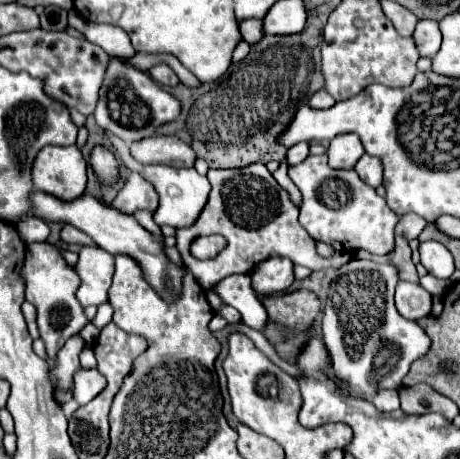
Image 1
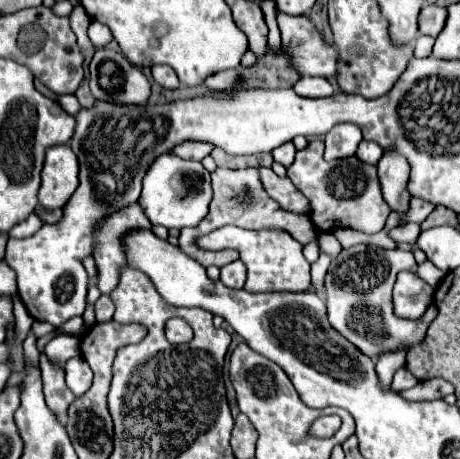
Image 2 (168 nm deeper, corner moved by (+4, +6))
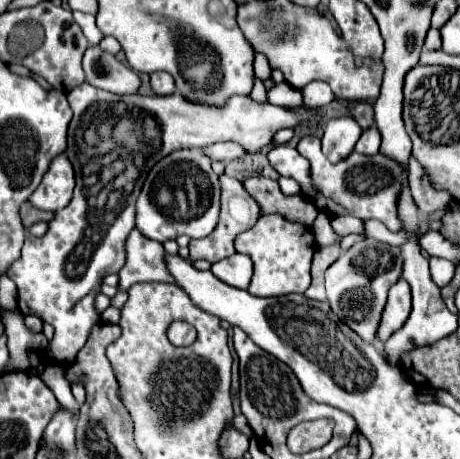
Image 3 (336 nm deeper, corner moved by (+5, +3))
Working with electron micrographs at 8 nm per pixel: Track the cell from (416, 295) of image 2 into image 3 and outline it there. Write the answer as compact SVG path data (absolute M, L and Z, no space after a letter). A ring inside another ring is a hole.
M400 277L398 283L388 291L388 303L384 307L384 315L380 321L378 341L384 343L394 331L398 331L412 311L412 295L408 283Z

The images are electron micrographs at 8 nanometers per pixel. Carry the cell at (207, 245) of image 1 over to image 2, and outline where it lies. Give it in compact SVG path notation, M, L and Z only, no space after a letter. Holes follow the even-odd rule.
M223 226L199 240L205 250L237 250L247 266L245 290L249 292L307 292L311 286L309 262L303 256L303 244L293 240L289 232L281 230L245 230L237 226Z

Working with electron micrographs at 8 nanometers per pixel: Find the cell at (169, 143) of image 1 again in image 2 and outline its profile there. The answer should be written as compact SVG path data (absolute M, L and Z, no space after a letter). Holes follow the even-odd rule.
M183 142L181 146L173 148L173 154L185 160L203 160L213 152L213 148L215 148L213 144L205 144L205 142Z

